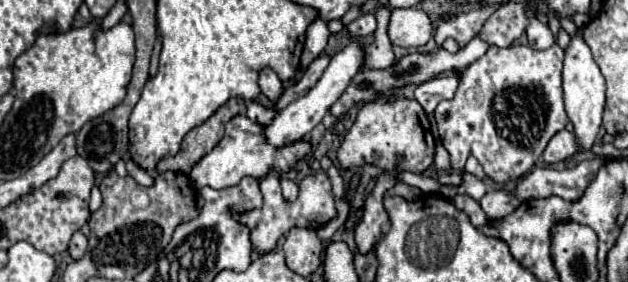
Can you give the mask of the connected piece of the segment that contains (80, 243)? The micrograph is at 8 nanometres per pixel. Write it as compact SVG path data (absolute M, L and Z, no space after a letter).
M75 232L71 242L69 242L69 254L73 260L81 260L87 250L87 238L81 232Z

